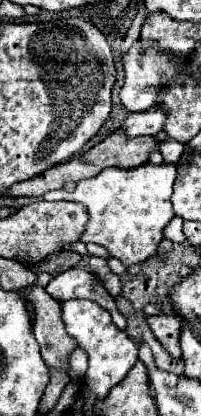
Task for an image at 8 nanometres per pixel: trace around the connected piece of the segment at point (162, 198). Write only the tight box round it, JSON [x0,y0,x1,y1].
[45,163,175,265]

